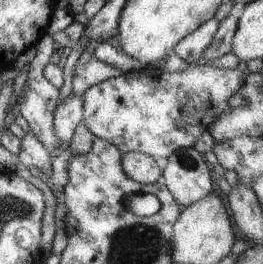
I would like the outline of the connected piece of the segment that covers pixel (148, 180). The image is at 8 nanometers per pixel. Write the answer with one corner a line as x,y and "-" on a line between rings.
127,152
120,161
126,177
140,184
157,184
162,180
162,171
152,157
141,152

